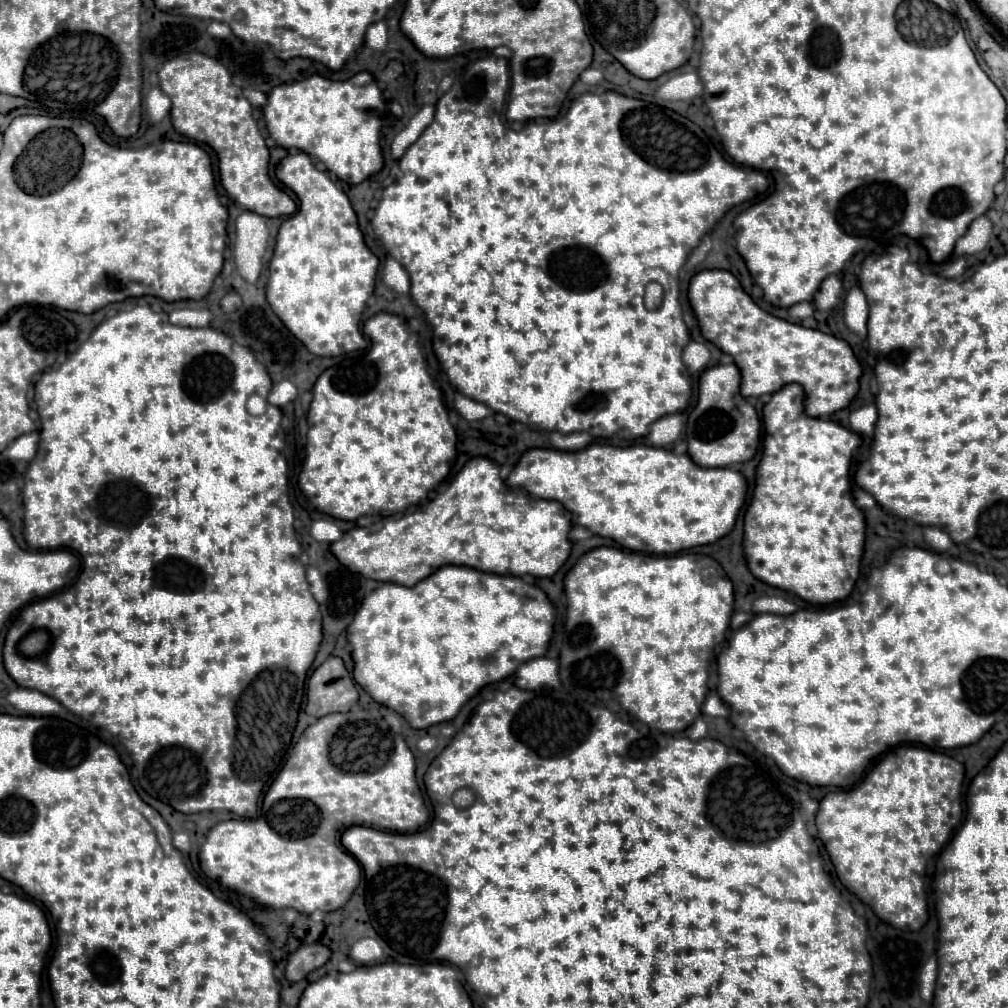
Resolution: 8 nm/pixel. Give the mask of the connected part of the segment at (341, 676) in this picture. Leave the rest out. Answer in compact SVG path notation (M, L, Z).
M339 657L321 663L307 681L307 715L325 717L327 713L345 713L357 703L359 691Z

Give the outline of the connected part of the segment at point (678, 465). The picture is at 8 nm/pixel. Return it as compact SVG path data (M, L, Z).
M589 445L581 451L557 449L529 449L521 455L517 465L505 479L507 487L531 489L531 495L555 499L573 513L573 523L589 529L595 535L613 539L625 549L669 555L681 549L709 545L727 535L745 501L745 477L733 469L707 469L695 465L687 455L675 455L667 449L649 445L611 447Z

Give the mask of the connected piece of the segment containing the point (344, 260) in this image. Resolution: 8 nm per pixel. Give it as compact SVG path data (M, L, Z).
M307 153L281 159L275 175L297 195L299 211L279 227L265 285L267 303L313 355L335 357L365 349L367 341L359 329L359 321L365 301L375 287L379 259L363 241L349 197L327 173L313 165Z

